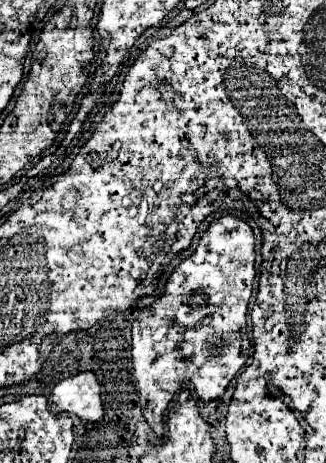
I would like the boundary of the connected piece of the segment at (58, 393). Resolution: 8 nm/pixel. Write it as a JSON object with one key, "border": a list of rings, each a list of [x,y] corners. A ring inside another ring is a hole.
{"border":[[[81,372],[61,380],[53,388],[49,408],[53,414],[73,414],[83,422],[99,422],[103,418],[103,404],[95,374]]]}

